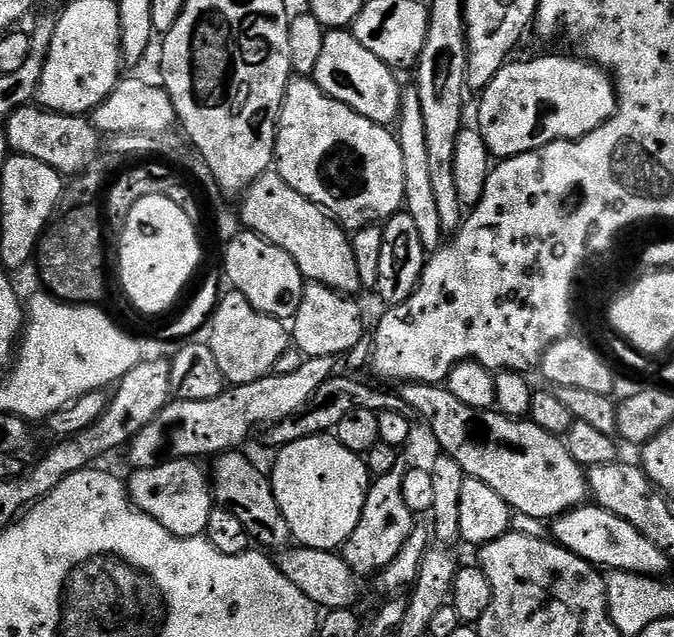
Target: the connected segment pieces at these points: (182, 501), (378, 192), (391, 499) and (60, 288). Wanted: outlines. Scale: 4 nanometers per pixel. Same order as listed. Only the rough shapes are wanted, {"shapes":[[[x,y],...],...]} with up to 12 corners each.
{"shapes":[[[196,460],[135,469],[138,511],[182,538],[204,536],[214,501]],[[293,75],[274,168],[352,234],[405,207],[397,137]],[[403,475],[369,483],[342,549],[361,578],[390,566],[414,527]],[[101,209],[65,211],[34,265],[66,304],[104,296]]]}

